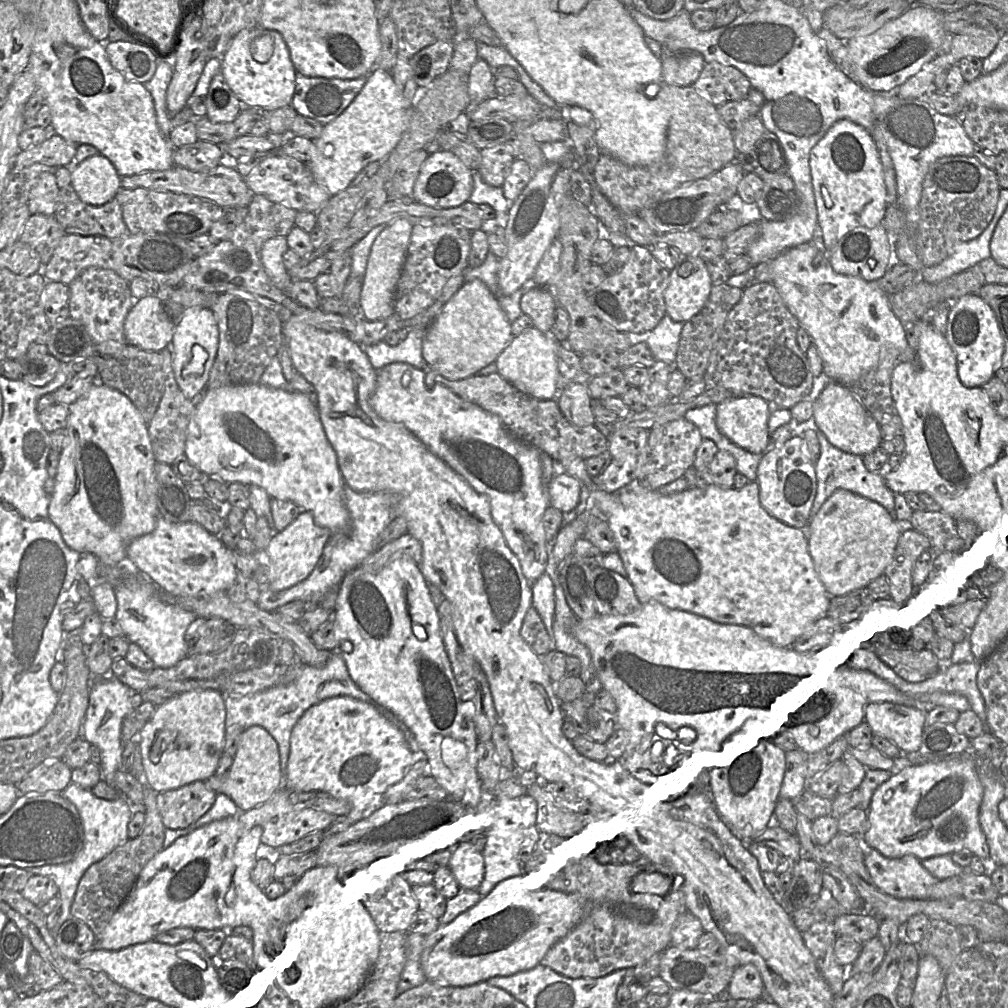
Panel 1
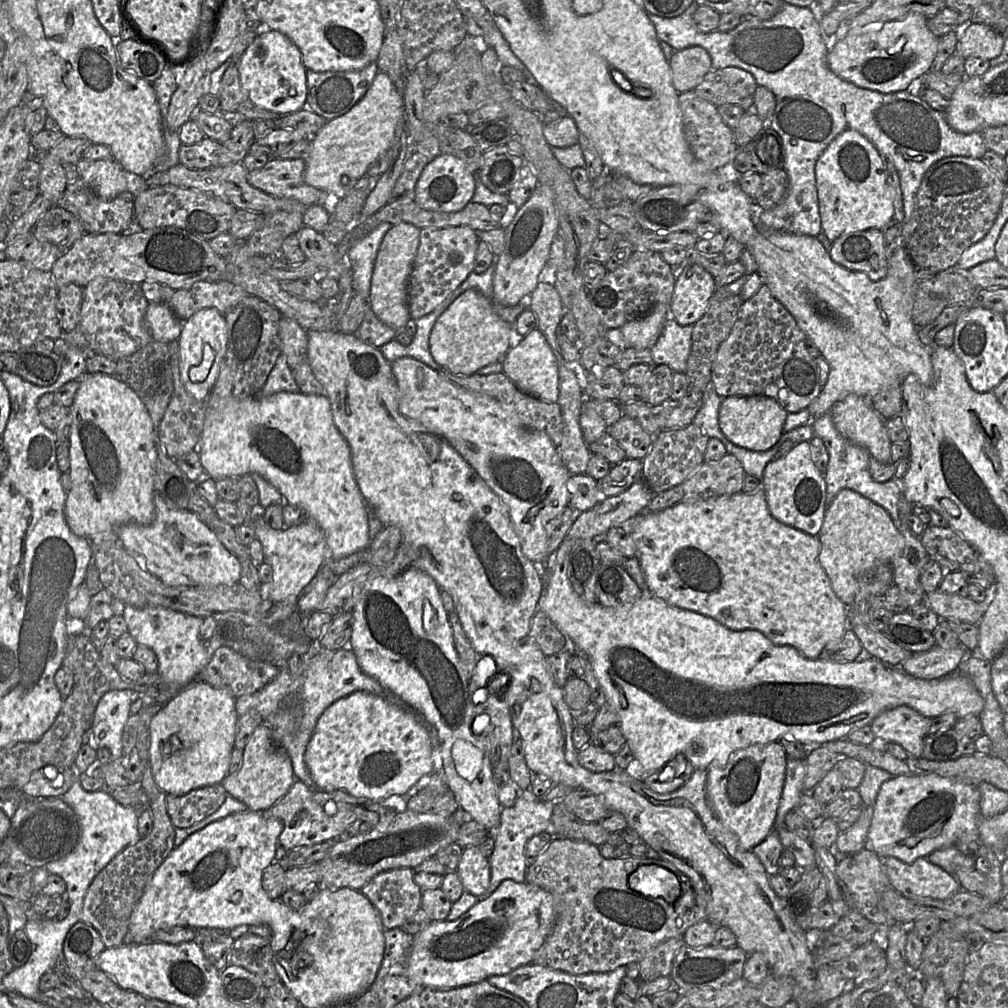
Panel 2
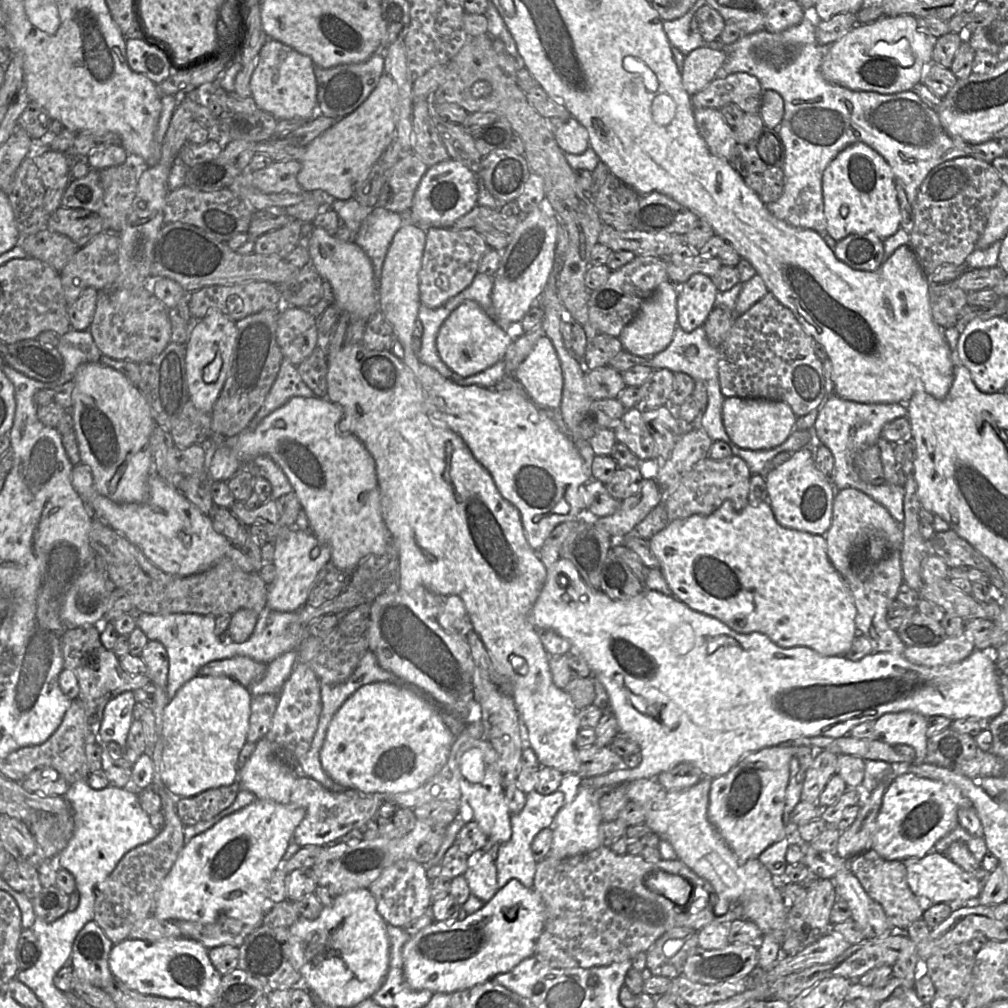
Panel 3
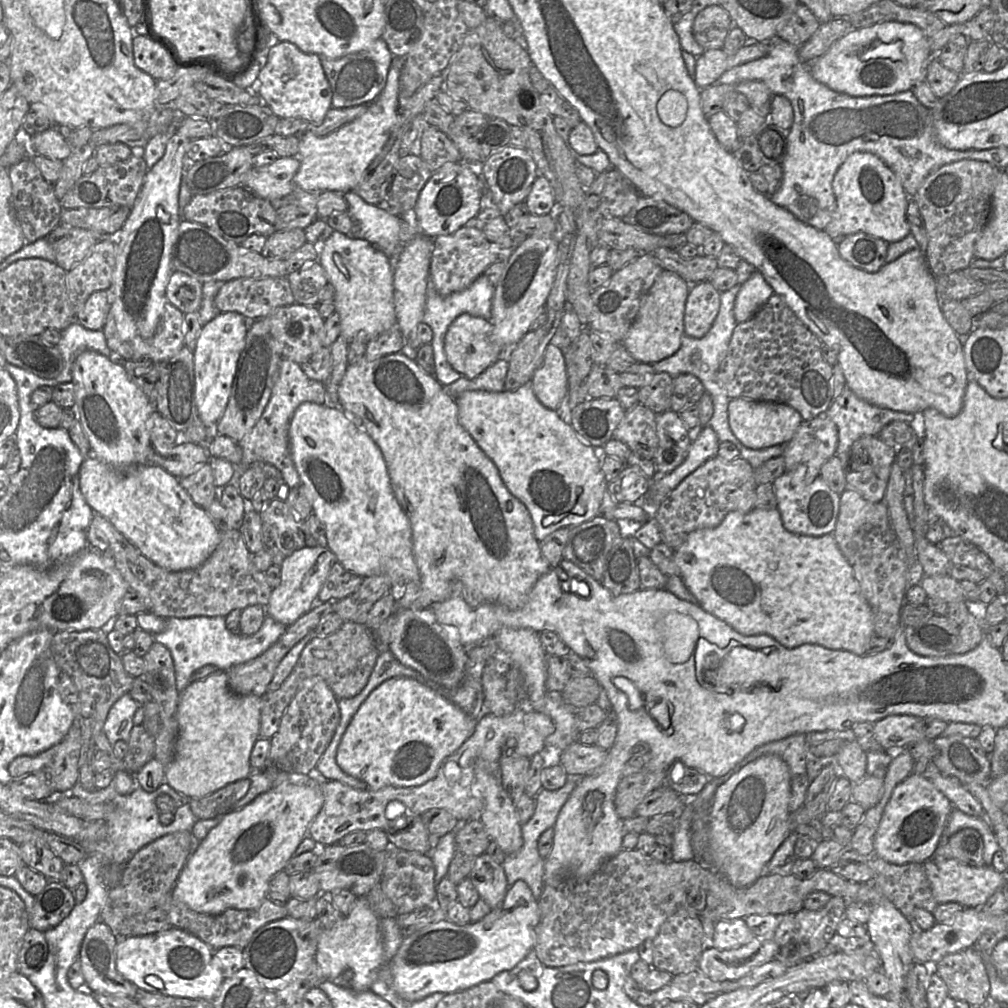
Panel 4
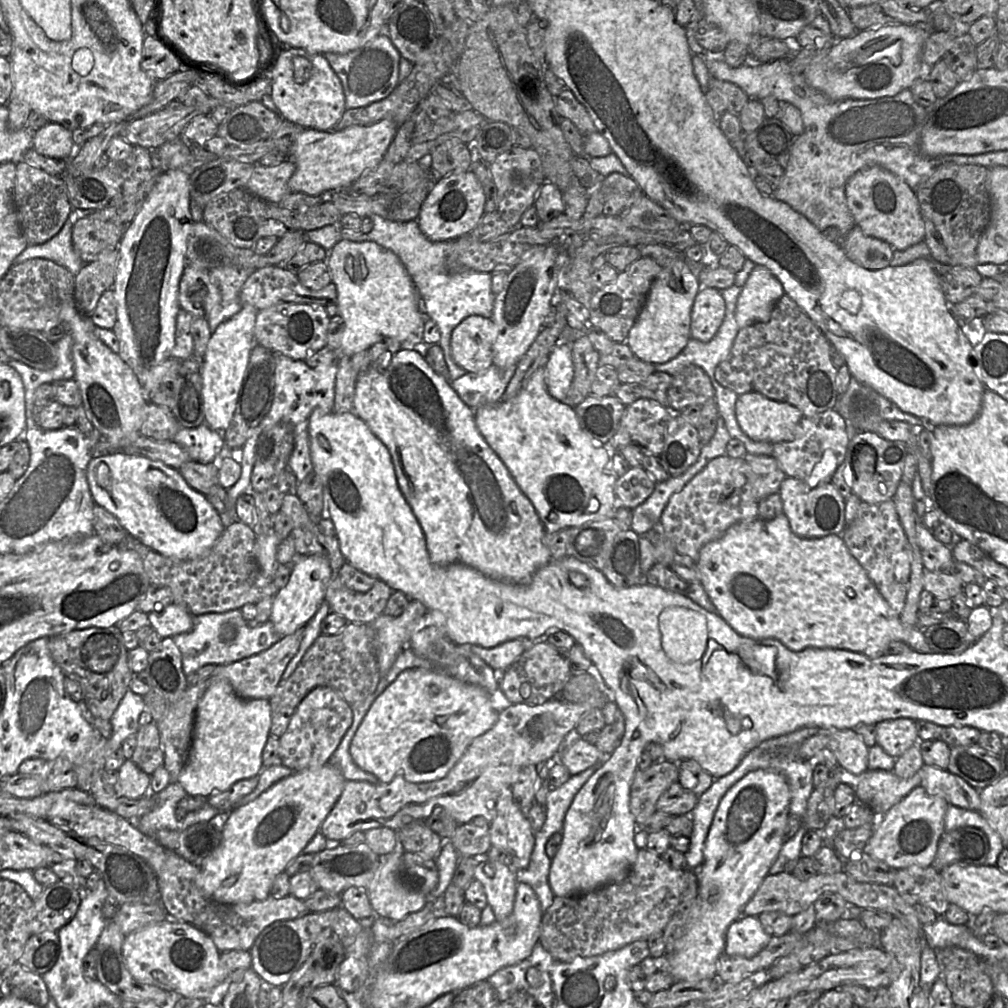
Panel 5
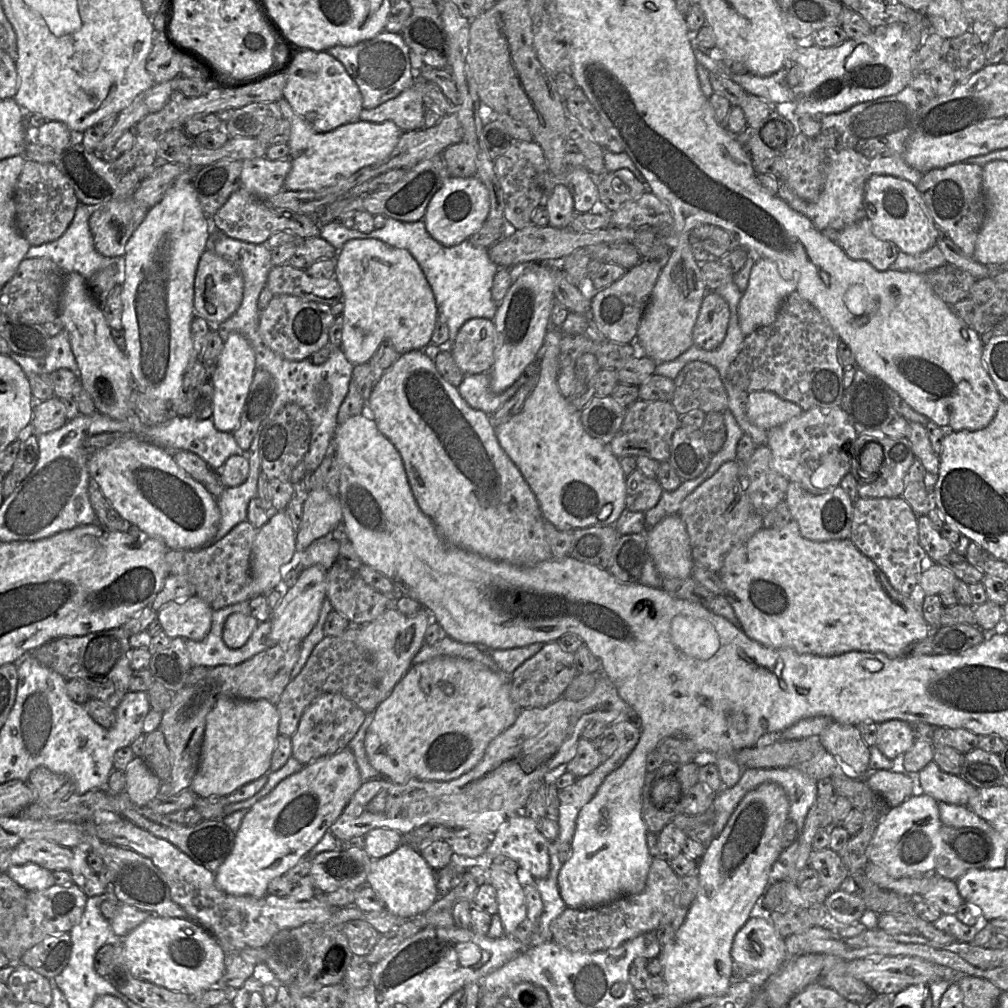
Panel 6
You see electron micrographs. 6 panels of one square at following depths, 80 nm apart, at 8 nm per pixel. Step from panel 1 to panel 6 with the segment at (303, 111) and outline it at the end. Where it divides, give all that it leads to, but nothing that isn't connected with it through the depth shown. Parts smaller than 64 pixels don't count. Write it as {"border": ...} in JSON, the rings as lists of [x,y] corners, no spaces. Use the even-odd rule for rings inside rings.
{"border":[[[383,30],[372,39],[353,46],[336,45],[326,52],[340,61],[355,81],[362,94],[365,109],[375,108],[395,98],[414,83],[416,74],[413,74],[410,62],[410,49],[399,33]]]}

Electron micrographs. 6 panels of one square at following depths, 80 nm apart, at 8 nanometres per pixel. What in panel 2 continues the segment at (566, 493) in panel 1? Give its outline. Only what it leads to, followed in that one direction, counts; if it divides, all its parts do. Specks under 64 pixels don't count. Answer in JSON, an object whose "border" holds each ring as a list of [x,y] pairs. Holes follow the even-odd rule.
{"border":[[[586,473],[571,475],[567,481],[567,490],[570,495],[568,507],[580,512],[593,508],[606,498],[596,479]]]}

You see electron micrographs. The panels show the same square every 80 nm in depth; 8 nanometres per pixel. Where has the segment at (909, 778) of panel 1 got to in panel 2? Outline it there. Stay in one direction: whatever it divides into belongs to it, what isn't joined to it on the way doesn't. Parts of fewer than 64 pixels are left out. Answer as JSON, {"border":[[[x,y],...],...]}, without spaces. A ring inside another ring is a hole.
{"border":[[[937,773],[896,775],[885,781],[873,804],[873,816],[867,834],[867,848],[880,857],[894,857],[904,862],[925,858],[934,851],[958,843],[979,841],[978,856],[986,858],[991,870],[986,875],[983,897],[998,905],[1003,897],[1002,855],[985,845],[979,834],[981,795],[978,787]]]}

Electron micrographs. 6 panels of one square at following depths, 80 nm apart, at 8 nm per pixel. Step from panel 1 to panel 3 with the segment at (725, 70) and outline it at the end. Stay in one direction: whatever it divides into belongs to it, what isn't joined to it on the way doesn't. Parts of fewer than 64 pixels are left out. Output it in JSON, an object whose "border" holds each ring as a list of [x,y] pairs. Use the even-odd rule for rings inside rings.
{"border":[[[733,73],[726,78],[715,78],[707,87],[692,96],[694,108],[721,109],[724,105],[736,104],[744,113],[759,113],[762,104],[763,88],[759,80],[748,73]]]}

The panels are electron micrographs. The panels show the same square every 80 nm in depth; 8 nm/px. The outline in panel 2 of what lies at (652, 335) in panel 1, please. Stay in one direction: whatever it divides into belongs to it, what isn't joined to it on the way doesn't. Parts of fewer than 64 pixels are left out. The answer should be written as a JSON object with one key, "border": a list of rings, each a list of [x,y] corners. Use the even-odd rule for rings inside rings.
{"border":[[[668,317],[656,343],[650,349],[653,365],[665,364],[673,372],[685,373],[692,329],[693,324],[680,325]]]}

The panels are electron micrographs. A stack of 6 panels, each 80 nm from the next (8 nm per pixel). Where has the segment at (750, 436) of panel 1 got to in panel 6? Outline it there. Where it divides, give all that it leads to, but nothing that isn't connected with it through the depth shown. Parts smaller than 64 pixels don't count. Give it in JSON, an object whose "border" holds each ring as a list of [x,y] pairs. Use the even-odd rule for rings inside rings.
{"border":[[[757,391],[748,394],[746,415],[756,427],[768,431],[799,416],[802,409],[772,392]]]}

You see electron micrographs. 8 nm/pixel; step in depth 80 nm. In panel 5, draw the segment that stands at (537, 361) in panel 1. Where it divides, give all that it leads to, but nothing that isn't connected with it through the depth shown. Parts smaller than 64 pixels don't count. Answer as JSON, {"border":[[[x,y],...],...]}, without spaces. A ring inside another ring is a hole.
{"border":[[[556,343],[545,364],[545,382],[549,394],[558,401],[567,396],[574,376],[572,347]]]}

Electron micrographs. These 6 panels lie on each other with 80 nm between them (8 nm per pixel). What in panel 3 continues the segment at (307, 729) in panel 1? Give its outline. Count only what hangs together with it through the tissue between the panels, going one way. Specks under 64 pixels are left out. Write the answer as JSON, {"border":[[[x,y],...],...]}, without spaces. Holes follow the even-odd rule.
{"border":[[[388,682],[365,685],[353,693],[331,718],[321,747],[321,766],[336,783],[364,794],[412,791],[445,765],[451,746],[464,726],[458,716],[447,716],[421,691]]]}

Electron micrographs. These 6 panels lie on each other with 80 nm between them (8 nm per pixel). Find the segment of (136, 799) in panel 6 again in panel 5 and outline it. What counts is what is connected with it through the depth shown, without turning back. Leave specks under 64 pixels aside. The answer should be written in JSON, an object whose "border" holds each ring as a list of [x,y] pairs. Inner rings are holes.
{"border":[[[126,759],[118,775],[118,782],[113,786],[118,796],[139,799],[150,793],[151,775],[142,771],[131,759]]]}

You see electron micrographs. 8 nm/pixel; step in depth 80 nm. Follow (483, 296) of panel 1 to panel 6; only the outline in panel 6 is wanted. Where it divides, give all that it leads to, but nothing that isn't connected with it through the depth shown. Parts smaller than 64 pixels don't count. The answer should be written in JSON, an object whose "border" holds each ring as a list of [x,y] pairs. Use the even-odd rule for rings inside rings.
{"border":[[[472,318],[459,329],[451,349],[464,375],[490,372],[494,362],[496,329],[493,319]]]}

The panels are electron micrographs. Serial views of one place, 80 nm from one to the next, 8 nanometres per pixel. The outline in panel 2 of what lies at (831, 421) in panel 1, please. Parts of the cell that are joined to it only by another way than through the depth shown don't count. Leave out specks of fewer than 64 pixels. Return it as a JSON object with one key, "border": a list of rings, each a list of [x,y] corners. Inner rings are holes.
{"border":[[[849,394],[836,401],[829,414],[838,432],[850,442],[866,448],[881,463],[891,463],[891,445],[883,420],[867,398]]]}

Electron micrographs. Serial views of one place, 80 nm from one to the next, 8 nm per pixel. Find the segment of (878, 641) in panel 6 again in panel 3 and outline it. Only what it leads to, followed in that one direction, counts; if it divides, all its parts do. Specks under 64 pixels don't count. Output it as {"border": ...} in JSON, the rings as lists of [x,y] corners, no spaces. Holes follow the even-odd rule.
{"border":[[[725,501],[710,515],[693,515],[668,522],[661,531],[649,540],[649,545],[659,561],[661,570],[673,596],[687,604],[690,608],[713,616],[738,633],[761,632],[766,634],[775,644],[788,648],[805,646],[824,656],[845,656],[851,648],[858,631],[855,624],[857,609],[845,579],[832,565],[827,554],[827,541],[824,535],[816,535],[804,531],[786,528],[778,523],[772,508],[766,502],[750,502],[744,508],[737,508],[733,502]]]}

